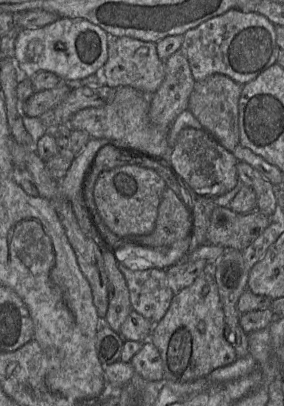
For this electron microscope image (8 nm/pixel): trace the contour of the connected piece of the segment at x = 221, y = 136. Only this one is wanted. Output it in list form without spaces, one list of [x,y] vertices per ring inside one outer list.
[[[215,73],[195,82],[188,102],[188,109],[203,129],[230,152],[239,144],[238,101],[242,86],[226,75]]]

